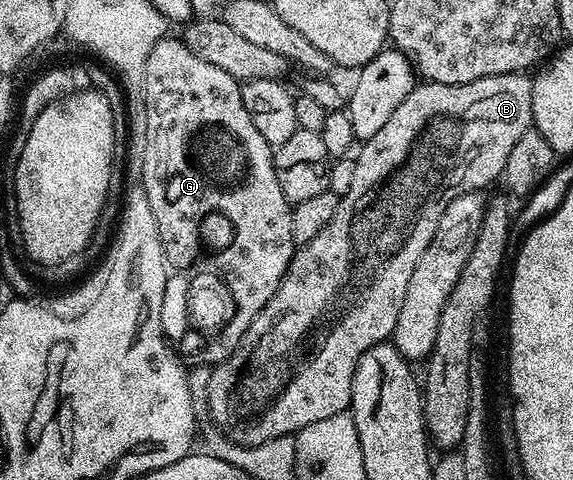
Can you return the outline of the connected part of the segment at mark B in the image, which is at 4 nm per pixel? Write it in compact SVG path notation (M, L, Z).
M503 73L493 77L474 79L474 83L458 83L447 85L446 83L417 84L416 88L398 103L394 115L386 119L386 124L375 134L374 139L363 142L355 154L354 177L351 180L350 189L346 194L340 195L338 211L334 211L334 219L310 239L310 243L299 246L292 254L292 262L284 276L284 282L274 291L270 303L262 307L262 311L250 323L246 335L242 335L240 346L224 361L219 362L212 370L210 379L210 410L216 417L224 417L222 432L234 443L239 445L261 445L270 439L295 435L301 429L310 427L310 423L318 423L318 419L330 419L330 415L338 415L345 412L352 403L352 384L354 383L354 371L358 367L358 359L370 347L385 344L391 338L394 327L398 323L398 311L402 311L402 299L406 299L406 286L410 284L410 275L414 275L414 267L418 267L418 259L422 259L422 251L430 247L430 239L434 239L434 231L438 231L438 219L442 219L442 211L450 207L454 199L458 199L463 193L487 190L491 181L499 182L504 176L506 159L510 159L510 150L514 143L522 139L527 129L533 128L531 109L531 76L524 73Z

